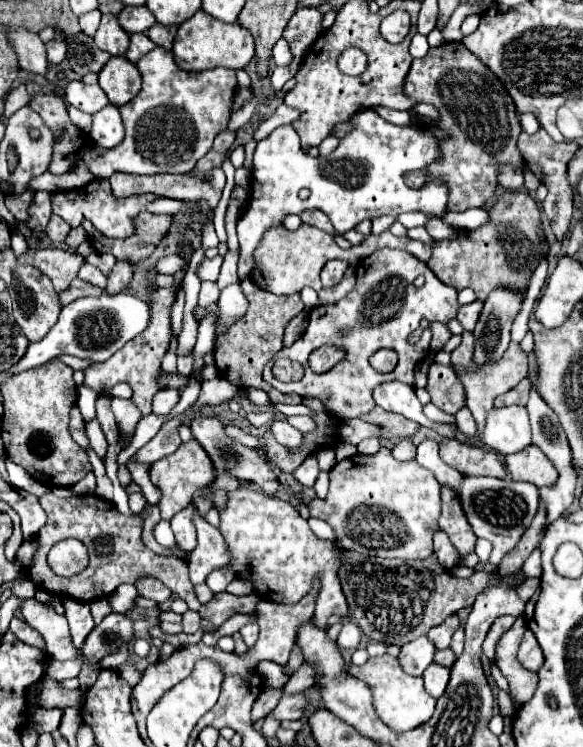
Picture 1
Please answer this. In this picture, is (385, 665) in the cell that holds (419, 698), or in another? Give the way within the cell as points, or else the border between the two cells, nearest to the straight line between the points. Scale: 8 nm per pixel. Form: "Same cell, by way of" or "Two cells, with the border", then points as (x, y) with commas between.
Same cell, by way of (399, 686)

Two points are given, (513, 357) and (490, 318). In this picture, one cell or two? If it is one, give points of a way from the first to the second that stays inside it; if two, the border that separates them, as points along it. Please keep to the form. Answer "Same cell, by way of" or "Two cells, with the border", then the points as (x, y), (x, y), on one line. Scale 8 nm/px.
Two cells, with the border (473, 332), (474, 360), (480, 366), (499, 360), (500, 356), (503, 356), (503, 353), (508, 349), (510, 342), (512, 342)

